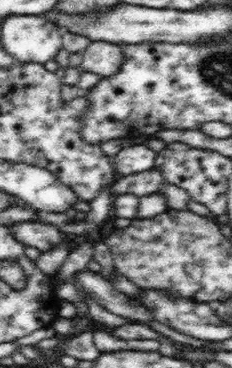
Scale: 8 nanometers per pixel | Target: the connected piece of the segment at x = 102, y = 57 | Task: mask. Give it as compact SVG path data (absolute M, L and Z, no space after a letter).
M92 41L83 52L81 70L100 76L113 76L125 62L122 46L104 41Z

